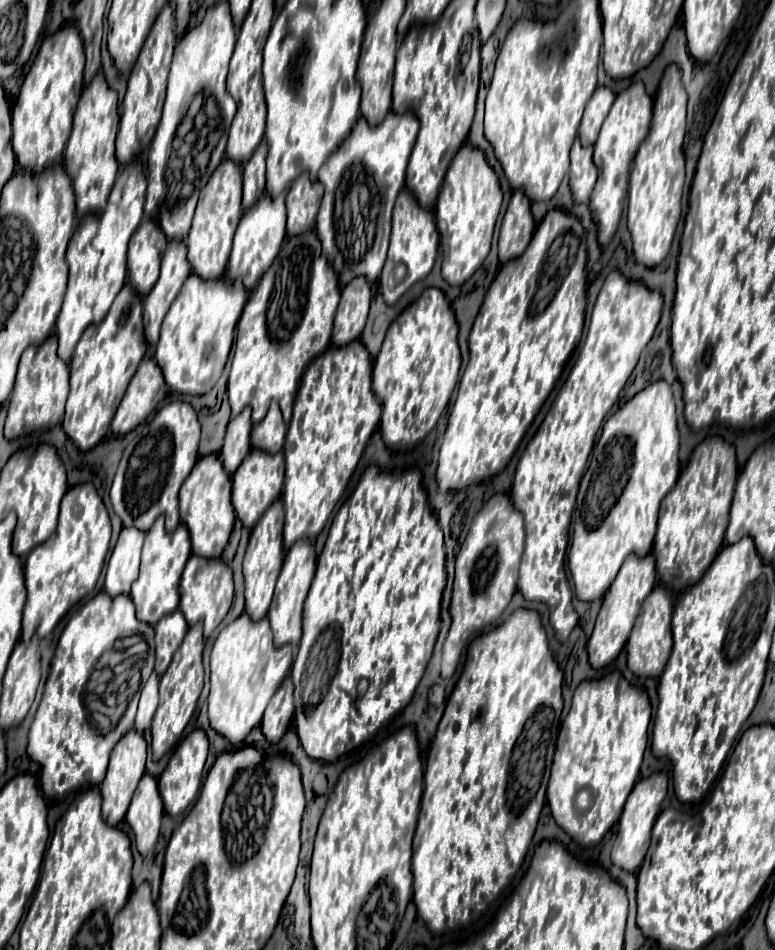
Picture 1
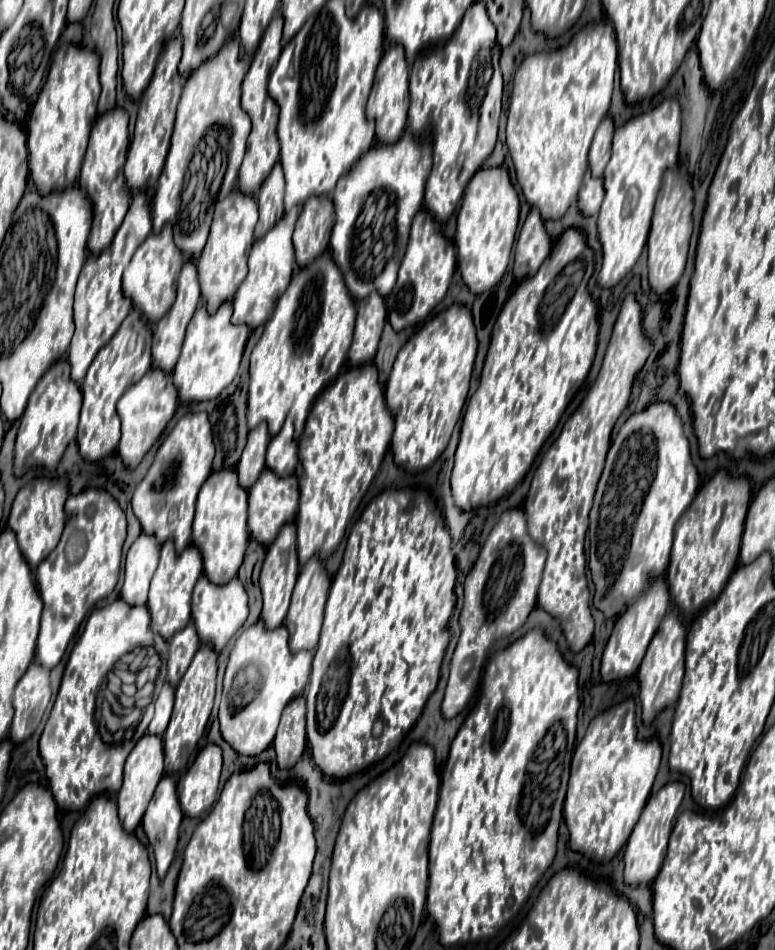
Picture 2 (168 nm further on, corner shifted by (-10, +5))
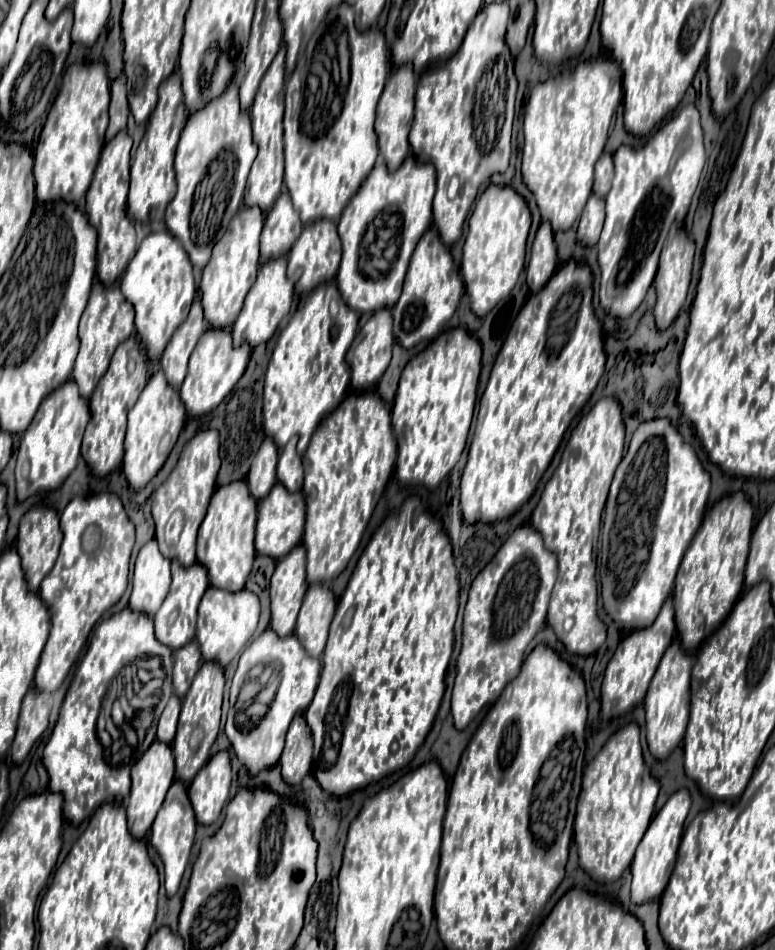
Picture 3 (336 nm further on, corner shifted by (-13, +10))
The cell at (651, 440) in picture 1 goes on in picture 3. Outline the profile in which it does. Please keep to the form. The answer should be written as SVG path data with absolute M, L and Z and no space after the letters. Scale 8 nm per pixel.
M655 418L639 424L613 476L613 484L601 518L601 548L597 554L603 608L615 620L615 624L619 624L619 628L637 630L649 626L655 620L655 614L659 614L659 606L671 596L673 580L681 564L683 552L687 550L705 514L709 486L711 480L707 470L701 468L695 450L683 440L669 418Z

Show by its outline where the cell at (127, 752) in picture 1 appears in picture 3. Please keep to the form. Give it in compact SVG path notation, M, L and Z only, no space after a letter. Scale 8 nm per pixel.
M155 740L147 752L137 760L137 764L131 770L131 794L129 794L129 804L127 804L127 820L129 820L129 830L135 838L143 838L145 832L151 828L151 822L155 820L155 814L173 782L175 774L175 762L171 754L171 746L165 742Z

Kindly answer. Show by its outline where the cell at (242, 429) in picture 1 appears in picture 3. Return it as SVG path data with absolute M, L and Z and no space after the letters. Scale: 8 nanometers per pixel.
M267 436L253 462L251 462L251 468L249 468L249 474L245 478L247 486L249 486L249 492L255 500L261 500L269 494L271 486L277 482L277 476L275 476L275 464L277 464L277 454L279 454L279 448L275 446L275 442Z

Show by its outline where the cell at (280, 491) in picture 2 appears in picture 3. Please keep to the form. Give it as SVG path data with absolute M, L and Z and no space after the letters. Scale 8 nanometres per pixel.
M277 482L271 492L259 502L259 518L257 518L257 534L255 548L259 554L281 558L293 546L297 546L303 538L303 522L305 522L305 496L303 492L289 492L281 482Z

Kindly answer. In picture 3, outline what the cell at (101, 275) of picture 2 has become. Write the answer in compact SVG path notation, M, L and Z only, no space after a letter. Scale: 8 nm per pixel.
M99 280L93 284L91 288L91 296L89 302L81 314L79 320L79 340L81 340L81 348L75 360L75 370L73 370L73 380L79 386L79 394L83 398L91 396L91 390L95 388L95 382L99 382L99 378L105 374L111 354L115 352L115 346L119 346L119 342L127 340L133 334L133 306L127 302L127 298L123 296L123 292L119 290L119 284L111 284L105 286Z

